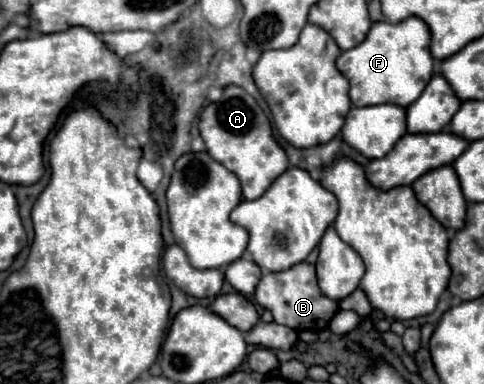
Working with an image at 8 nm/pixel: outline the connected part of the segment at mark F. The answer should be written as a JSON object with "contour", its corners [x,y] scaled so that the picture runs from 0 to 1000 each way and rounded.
{"contour":[[[841,47],[837,57],[808,63],[808,57],[775,57],[758,89],[758,99],[725,125],[713,130],[696,156],[700,188],[721,208],[721,255],[729,276],[775,276],[775,271],[824,271],[841,281],[853,271],[870,234],[878,234],[886,203],[895,198],[895,146],[886,141],[886,68],[870,57],[870,47]]]}

